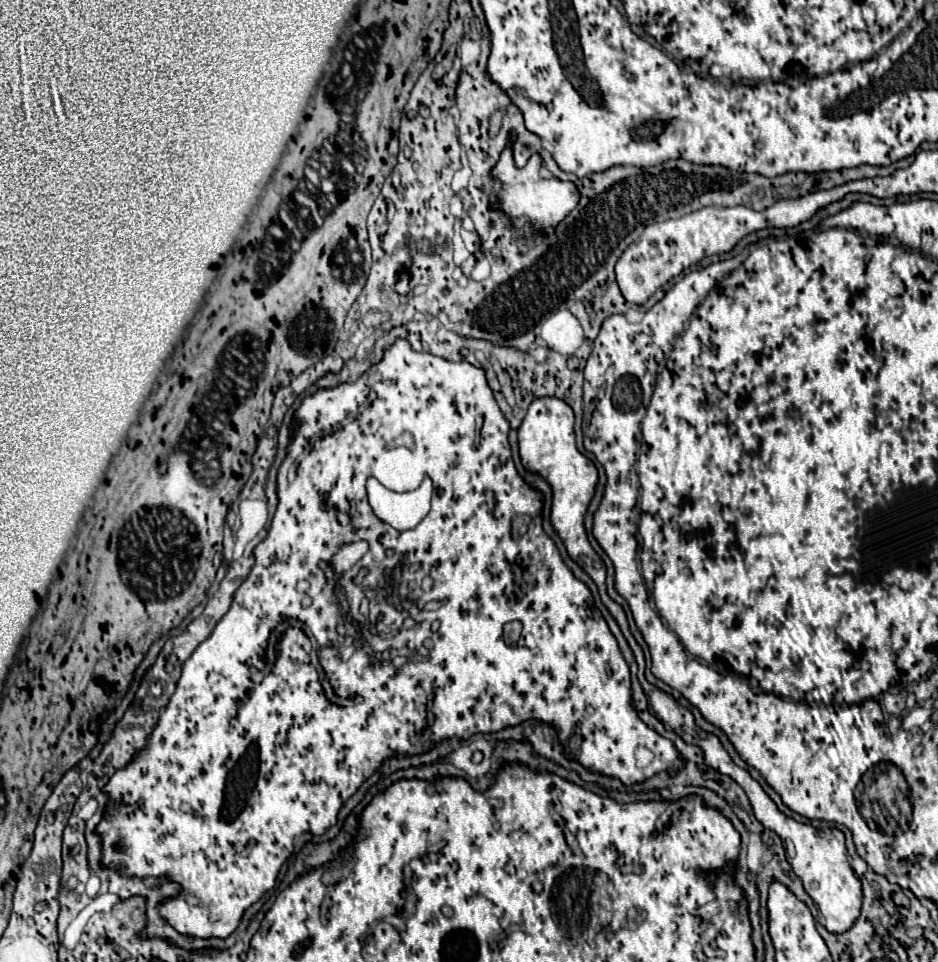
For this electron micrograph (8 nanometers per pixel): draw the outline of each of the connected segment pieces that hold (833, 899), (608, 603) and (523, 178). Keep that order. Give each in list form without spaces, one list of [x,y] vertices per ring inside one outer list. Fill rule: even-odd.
[[[731,763],[729,769],[723,773],[729,775],[731,779],[735,779],[743,787],[743,791],[747,793],[747,797],[753,805],[753,813],[755,813],[757,821],[763,827],[775,831],[782,841],[791,841],[795,845],[795,857],[791,859],[791,867],[799,875],[799,879],[803,881],[805,891],[811,895],[811,899],[819,907],[819,911],[825,919],[827,931],[829,933],[847,931],[855,923],[855,917],[859,917],[863,895],[861,895],[861,883],[847,863],[843,833],[839,829],[825,829],[825,831],[815,829],[813,825],[797,823],[795,819],[785,817],[777,809],[773,799],[763,791],[763,787],[759,783],[755,783],[755,779],[745,769],[739,769],[735,763]]]
[[[539,397],[535,399],[525,417],[523,423],[519,427],[519,453],[523,459],[523,465],[541,473],[549,485],[553,487],[553,505],[551,505],[551,525],[553,529],[559,533],[559,537],[563,539],[567,553],[585,569],[585,573],[595,581],[595,585],[599,587],[599,595],[601,601],[605,603],[605,607],[609,609],[609,613],[615,617],[615,621],[619,623],[625,639],[635,656],[638,664],[637,677],[643,687],[643,676],[645,676],[645,658],[641,647],[637,645],[635,637],[629,631],[627,625],[627,617],[621,605],[617,605],[609,595],[607,595],[607,587],[605,587],[605,565],[601,561],[601,557],[593,551],[593,547],[589,545],[587,533],[585,533],[585,525],[583,525],[583,515],[587,511],[587,505],[595,493],[595,485],[597,485],[597,469],[593,465],[591,459],[587,459],[585,455],[581,455],[575,447],[575,433],[573,433],[573,409],[559,397]]]
[[[507,147],[501,153],[501,159],[499,159],[497,167],[495,167],[495,179],[501,183],[499,201],[501,201],[503,211],[507,215],[511,215],[511,217],[527,215],[537,229],[543,229],[543,231],[551,233],[551,229],[555,229],[555,225],[559,221],[563,221],[565,215],[575,209],[575,205],[579,201],[579,193],[575,193],[575,185],[573,183],[559,181],[555,177],[541,179],[537,175],[539,167],[541,167],[541,157],[539,155],[533,155],[523,169],[517,169],[515,163],[513,163],[513,153]]]

